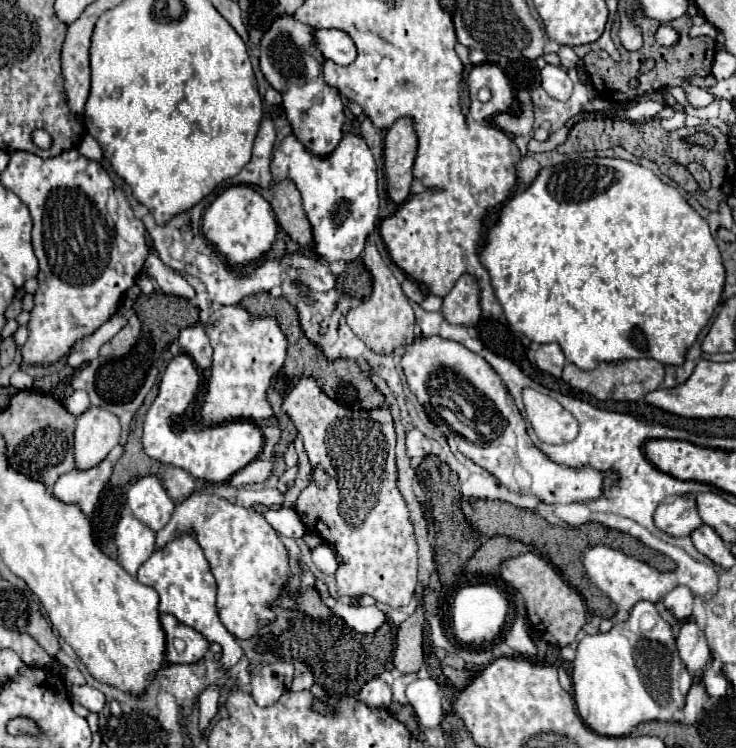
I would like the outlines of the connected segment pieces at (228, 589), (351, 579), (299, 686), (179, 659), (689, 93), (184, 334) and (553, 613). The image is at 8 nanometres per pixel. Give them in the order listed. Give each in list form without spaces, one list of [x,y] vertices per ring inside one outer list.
[[[196,492],[180,502],[170,522],[156,532],[156,546],[166,546],[186,530],[194,530],[218,582],[216,606],[222,624],[236,638],[252,638],[262,624],[274,620],[274,614],[268,606],[274,598],[278,598],[282,586],[288,582],[288,552],[278,534],[260,512],[230,504],[218,496]]]
[[[314,378],[298,380],[294,390],[284,400],[284,410],[292,418],[300,438],[304,440],[304,450],[310,458],[312,472],[314,468],[322,468],[330,476],[326,488],[318,488],[314,480],[308,482],[308,488],[304,488],[302,494],[298,496],[296,512],[300,520],[306,524],[308,532],[328,540],[342,556],[344,564],[338,566],[336,570],[338,594],[346,596],[370,594],[372,598],[376,598],[376,602],[382,602],[386,606],[392,608],[406,606],[412,600],[416,588],[416,540],[406,502],[396,486],[398,480],[394,458],[396,434],[390,410],[386,408],[386,404],[374,410],[344,408],[338,402],[330,400],[322,392],[322,388],[318,388]]]
[[[308,670],[308,672],[304,672],[302,676],[294,678],[294,682],[292,682],[290,690],[292,690],[292,692],[300,692],[300,690],[310,690],[310,688],[312,688],[312,684],[314,684],[314,678],[312,678],[312,672]]]
[[[170,614],[160,616],[166,632],[166,660],[174,664],[190,664],[200,660],[208,650],[208,640],[190,626],[174,620]]]
[[[685,83],[682,86],[688,102],[694,106],[694,108],[704,108],[714,100],[714,97],[706,90],[693,86],[690,83]]]
[[[198,320],[196,324],[192,324],[190,328],[184,328],[180,332],[180,348],[182,352],[190,354],[192,360],[202,368],[210,368],[212,364],[212,346],[210,346],[210,340],[206,336],[206,322]]]
[[[528,552],[516,558],[504,560],[500,566],[500,574],[508,584],[512,584],[522,594],[528,610],[528,620],[542,640],[560,648],[576,640],[576,634],[586,624],[586,606],[580,594],[562,580],[562,576],[548,564],[546,558],[542,558],[540,554]]]

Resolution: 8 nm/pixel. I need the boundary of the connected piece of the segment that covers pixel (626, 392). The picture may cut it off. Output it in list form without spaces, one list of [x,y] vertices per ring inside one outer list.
[[[642,358],[642,360],[624,360],[624,362],[618,362],[618,364],[600,364],[596,370],[590,370],[590,372],[584,372],[580,368],[576,368],[574,364],[566,364],[564,366],[564,374],[562,374],[562,380],[576,388],[576,390],[582,390],[582,392],[588,392],[592,394],[594,398],[598,400],[626,400],[626,402],[638,402],[642,400],[648,392],[654,392],[662,386],[664,382],[664,366],[656,360],[650,360],[650,358]]]

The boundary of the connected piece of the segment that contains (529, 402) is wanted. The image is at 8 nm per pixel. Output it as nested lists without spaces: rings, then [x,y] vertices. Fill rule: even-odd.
[[[526,388],[524,406],[526,406],[528,422],[532,424],[536,436],[542,442],[564,444],[578,436],[576,418],[568,410],[564,410],[554,398]]]

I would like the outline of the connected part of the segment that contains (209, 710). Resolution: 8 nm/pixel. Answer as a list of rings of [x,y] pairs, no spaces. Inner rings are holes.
[[[206,688],[206,692],[202,692],[199,696],[198,706],[200,730],[210,728],[210,722],[216,718],[216,714],[218,714],[218,698],[220,698],[218,688]]]

